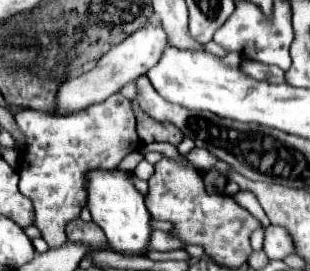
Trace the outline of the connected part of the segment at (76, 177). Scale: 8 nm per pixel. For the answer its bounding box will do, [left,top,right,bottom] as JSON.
[16,93,142,247]

